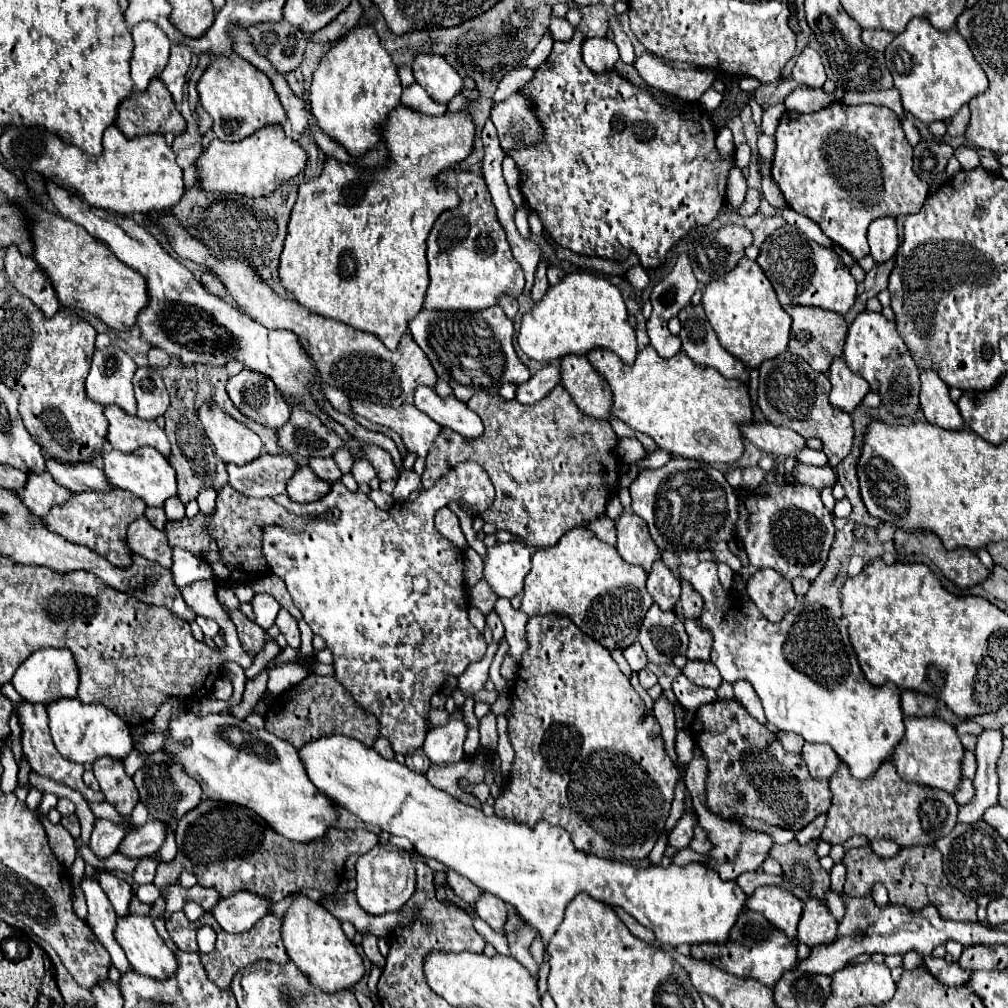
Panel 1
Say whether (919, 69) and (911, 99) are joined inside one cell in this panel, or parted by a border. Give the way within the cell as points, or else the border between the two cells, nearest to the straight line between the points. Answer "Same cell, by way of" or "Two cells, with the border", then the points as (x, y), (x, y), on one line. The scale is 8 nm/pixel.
Same cell, by way of (916, 85)

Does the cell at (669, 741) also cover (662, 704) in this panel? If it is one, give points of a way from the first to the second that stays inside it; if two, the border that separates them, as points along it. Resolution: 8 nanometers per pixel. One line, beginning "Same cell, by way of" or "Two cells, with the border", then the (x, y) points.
Same cell, by way of (668, 723)

